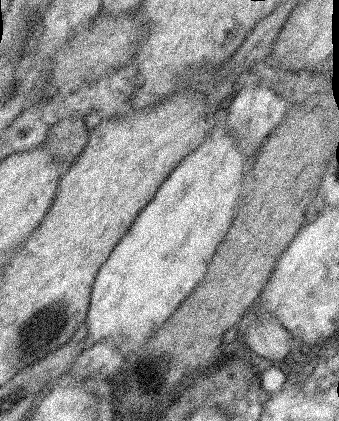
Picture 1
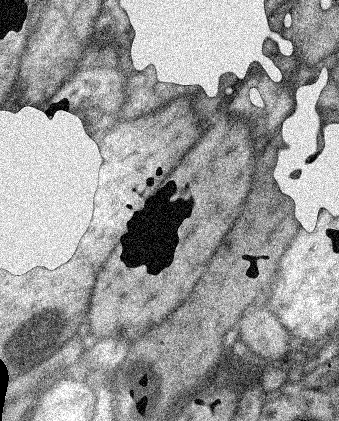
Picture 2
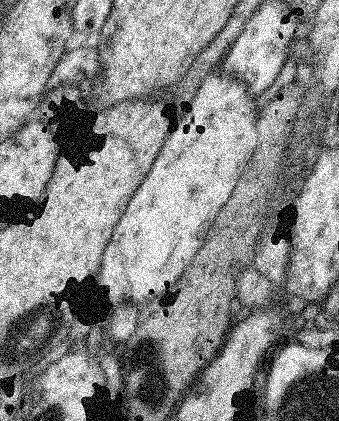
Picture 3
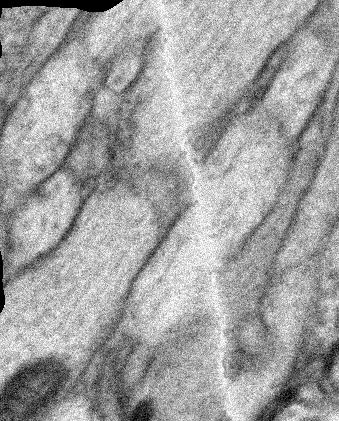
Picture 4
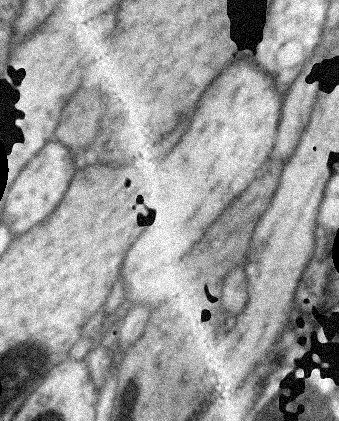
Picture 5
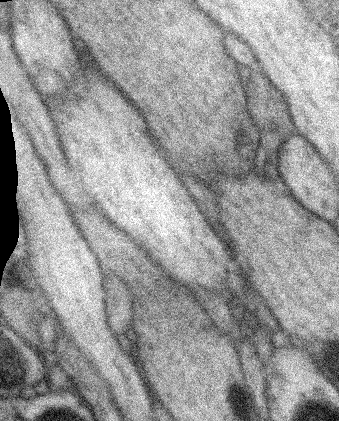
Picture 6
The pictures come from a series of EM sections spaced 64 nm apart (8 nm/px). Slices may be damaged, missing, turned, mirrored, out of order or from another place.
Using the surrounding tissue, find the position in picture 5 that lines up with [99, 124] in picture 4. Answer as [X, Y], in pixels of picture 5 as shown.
[88, 97]

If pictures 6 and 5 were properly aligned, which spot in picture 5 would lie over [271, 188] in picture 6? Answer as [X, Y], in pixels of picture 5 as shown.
[82, 192]

